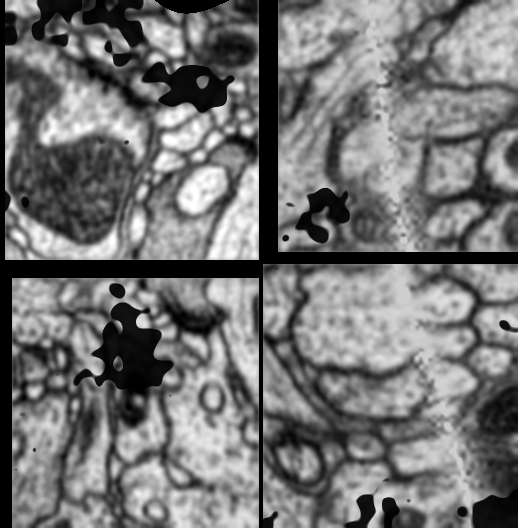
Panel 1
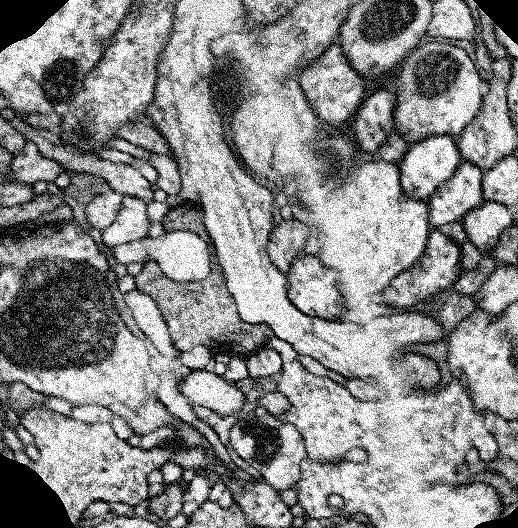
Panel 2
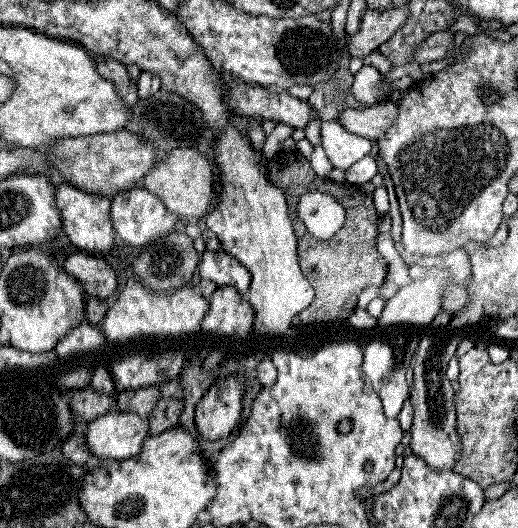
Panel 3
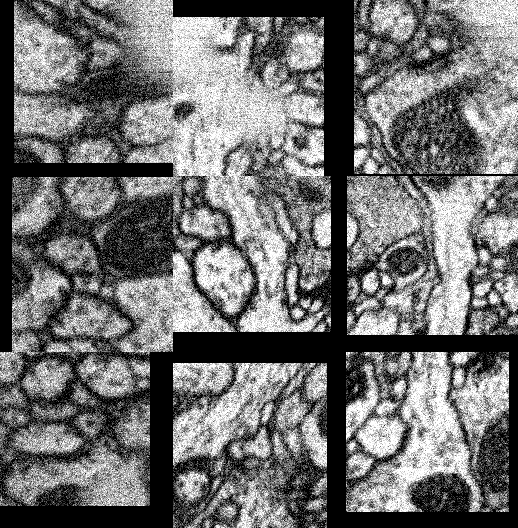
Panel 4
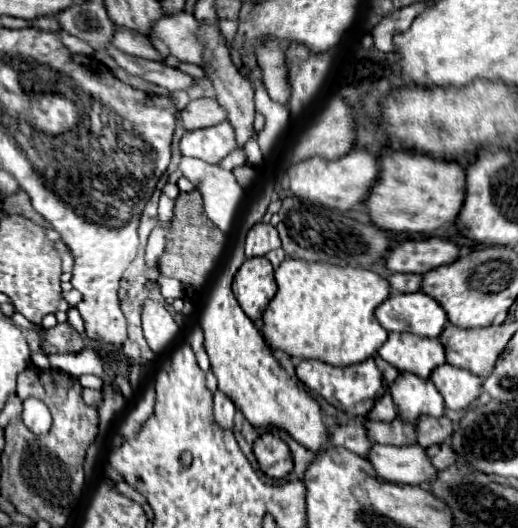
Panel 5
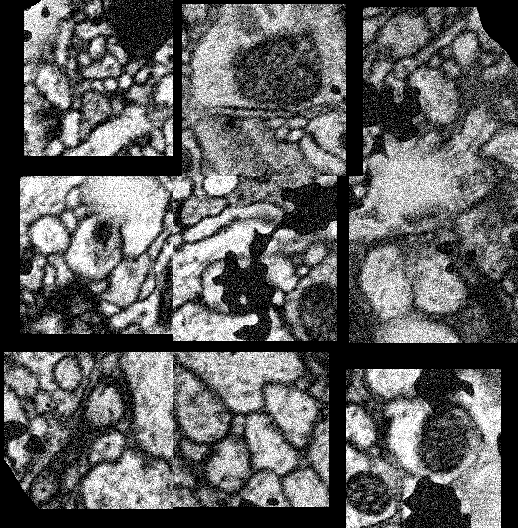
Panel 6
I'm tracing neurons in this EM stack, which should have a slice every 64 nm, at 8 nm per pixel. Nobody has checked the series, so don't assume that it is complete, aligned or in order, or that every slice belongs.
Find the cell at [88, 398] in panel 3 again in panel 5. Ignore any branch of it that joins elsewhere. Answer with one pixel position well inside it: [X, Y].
[432, 431]

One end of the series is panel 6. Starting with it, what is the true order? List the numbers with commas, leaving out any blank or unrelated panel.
6, 4, 5, 2, 1, 3

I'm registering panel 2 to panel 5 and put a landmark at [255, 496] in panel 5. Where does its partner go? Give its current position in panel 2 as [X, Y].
[433, 418]

